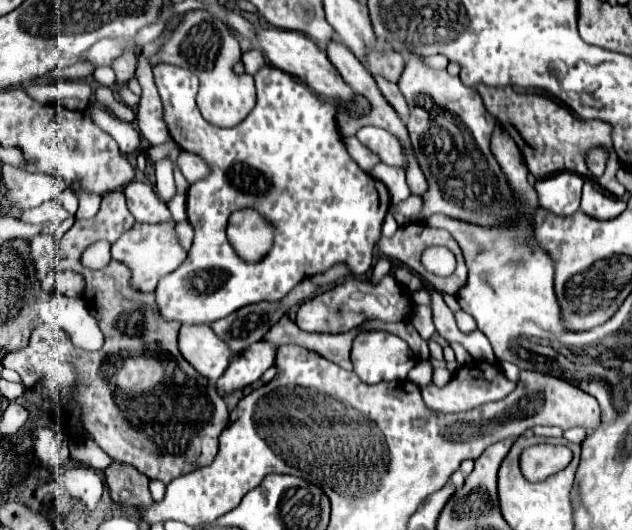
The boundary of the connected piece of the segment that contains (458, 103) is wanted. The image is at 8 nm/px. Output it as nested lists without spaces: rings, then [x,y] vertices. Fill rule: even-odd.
[[[421,55],[407,59],[399,89],[411,109],[409,137],[429,181],[429,191],[423,195],[423,217],[443,213],[477,225],[505,225],[515,209],[507,181],[489,151],[489,139],[498,121],[485,111],[481,95],[463,85],[459,77],[451,77],[447,69],[429,67]]]

